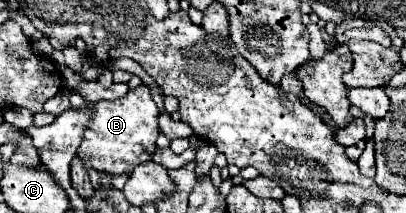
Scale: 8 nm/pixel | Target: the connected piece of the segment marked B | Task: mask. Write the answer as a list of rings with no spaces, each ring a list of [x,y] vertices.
[[[140,85],[134,91],[128,91],[126,97],[98,101],[92,107],[90,123],[86,125],[82,143],[78,147],[78,157],[88,159],[98,173],[132,173],[136,165],[152,159],[158,131],[158,107],[150,95],[150,89]]]

